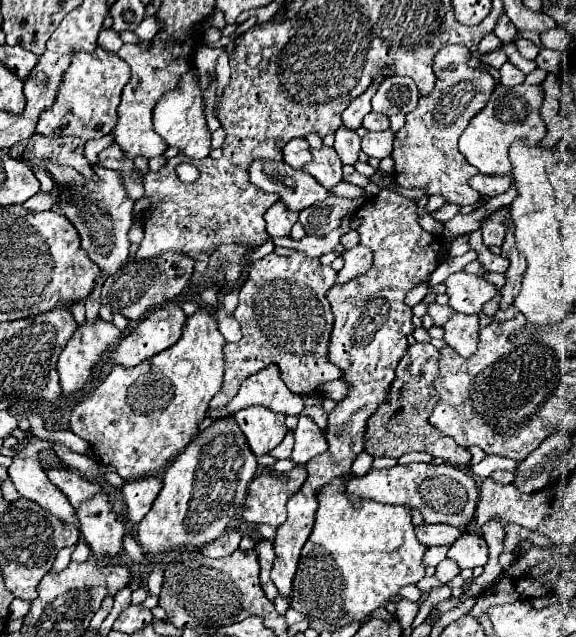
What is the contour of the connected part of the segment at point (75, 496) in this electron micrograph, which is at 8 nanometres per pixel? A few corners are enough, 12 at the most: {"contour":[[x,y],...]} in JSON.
{"contour":[[45,469],[45,475],[69,503],[101,491],[97,483],[69,469]]}

